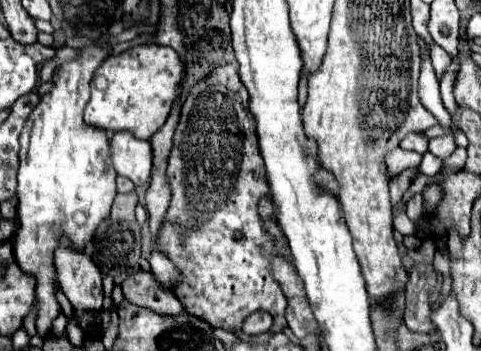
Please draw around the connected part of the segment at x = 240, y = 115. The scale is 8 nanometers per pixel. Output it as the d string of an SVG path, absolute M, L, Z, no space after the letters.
M214 70L194 84L186 96L180 124L174 134L174 148L168 162L172 202L166 212L166 222L156 238L156 248L162 250L182 274L174 294L184 310L202 318L212 328L228 332L242 330L244 320L256 310L266 310L272 316L282 316L286 310L286 298L270 274L268 256L276 256L276 238L268 234L258 210L260 200L268 194L268 184L256 140L256 122L246 106L248 92L236 70L224 74Z

